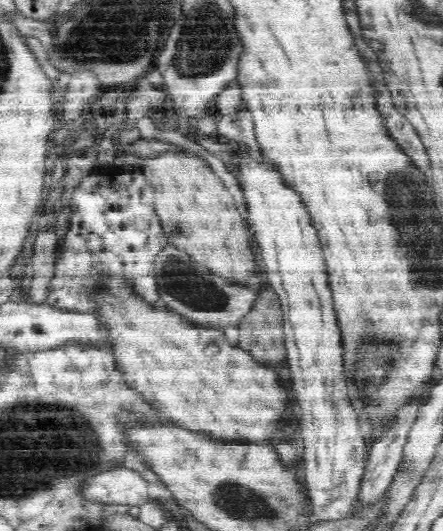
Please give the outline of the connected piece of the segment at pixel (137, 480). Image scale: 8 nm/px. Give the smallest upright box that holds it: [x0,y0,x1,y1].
[82,466,150,506]

